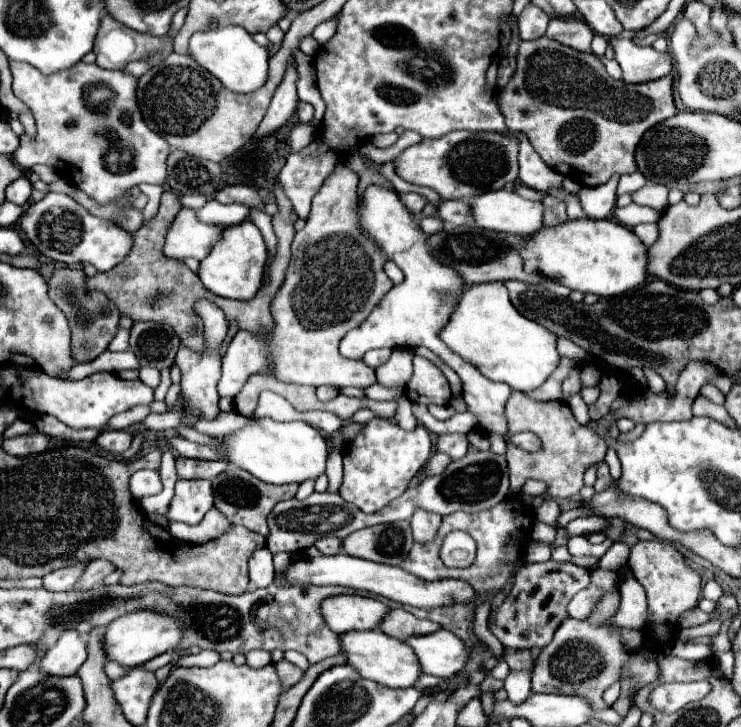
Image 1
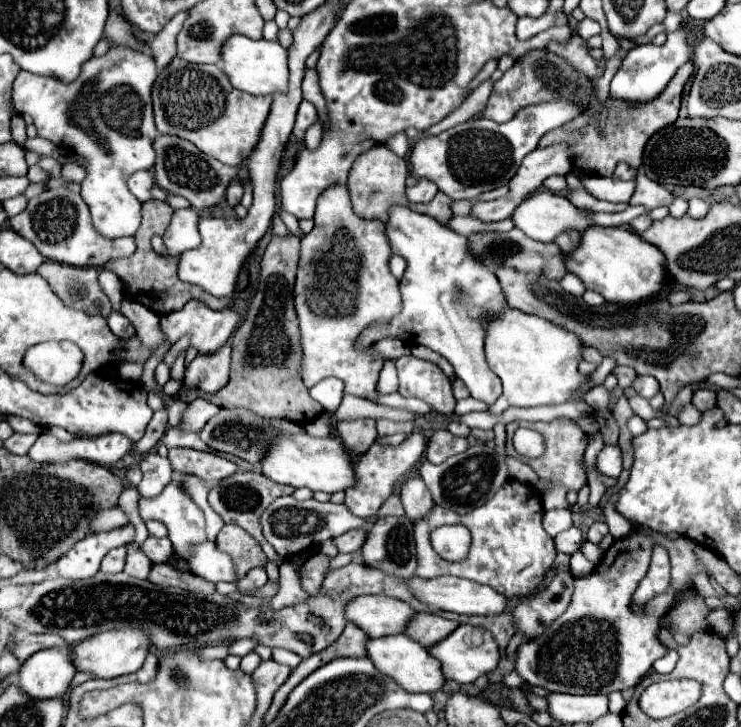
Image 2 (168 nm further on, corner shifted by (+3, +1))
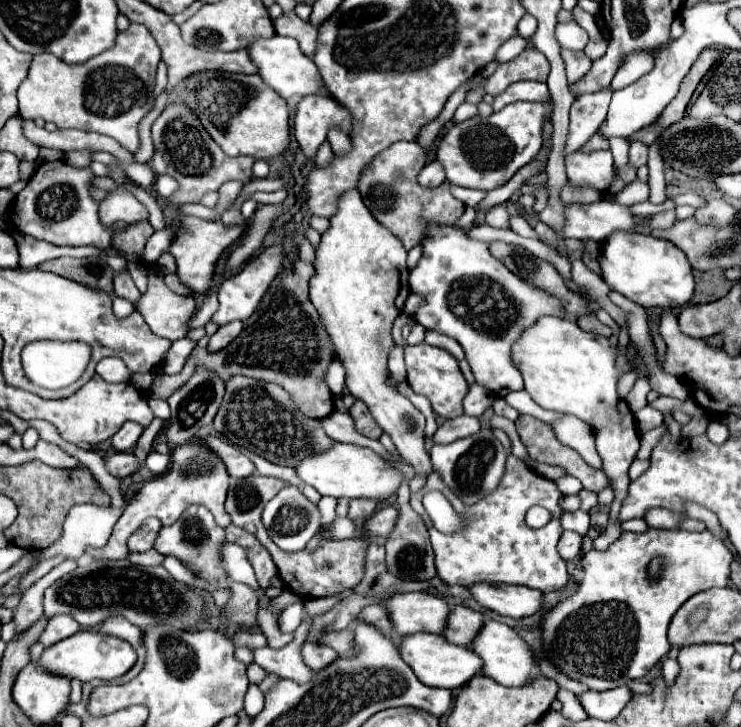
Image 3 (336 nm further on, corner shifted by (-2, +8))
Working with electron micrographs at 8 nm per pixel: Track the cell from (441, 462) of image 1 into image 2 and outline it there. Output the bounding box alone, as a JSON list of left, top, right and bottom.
[425,429,467,465]

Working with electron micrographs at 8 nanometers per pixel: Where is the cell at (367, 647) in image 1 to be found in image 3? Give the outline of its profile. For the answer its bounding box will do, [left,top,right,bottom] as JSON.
[400,632,482,688]

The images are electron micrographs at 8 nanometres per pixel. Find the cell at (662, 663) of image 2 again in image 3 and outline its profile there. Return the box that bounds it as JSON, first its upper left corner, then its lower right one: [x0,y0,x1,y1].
[662,658,680,686]

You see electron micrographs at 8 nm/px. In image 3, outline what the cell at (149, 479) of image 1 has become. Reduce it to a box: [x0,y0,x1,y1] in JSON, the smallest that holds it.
[104,452,138,478]

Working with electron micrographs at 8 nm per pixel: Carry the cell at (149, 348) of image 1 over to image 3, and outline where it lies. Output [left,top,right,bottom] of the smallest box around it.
[114,270,140,302]

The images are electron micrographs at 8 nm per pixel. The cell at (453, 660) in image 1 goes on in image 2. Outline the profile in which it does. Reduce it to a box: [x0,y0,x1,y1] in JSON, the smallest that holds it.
[429,625,499,683]

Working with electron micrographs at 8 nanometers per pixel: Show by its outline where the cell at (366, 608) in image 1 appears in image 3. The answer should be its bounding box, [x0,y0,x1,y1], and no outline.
[384,592,452,636]

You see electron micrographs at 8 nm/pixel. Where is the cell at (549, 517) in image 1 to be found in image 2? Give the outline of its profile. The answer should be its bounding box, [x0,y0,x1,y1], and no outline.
[543,509,573,537]

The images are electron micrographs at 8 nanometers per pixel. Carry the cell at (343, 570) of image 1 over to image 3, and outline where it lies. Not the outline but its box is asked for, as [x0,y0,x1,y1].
[470,584,544,618]

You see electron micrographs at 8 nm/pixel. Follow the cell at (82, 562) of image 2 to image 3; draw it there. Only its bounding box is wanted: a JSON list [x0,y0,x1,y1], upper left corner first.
[86,438,230,560]

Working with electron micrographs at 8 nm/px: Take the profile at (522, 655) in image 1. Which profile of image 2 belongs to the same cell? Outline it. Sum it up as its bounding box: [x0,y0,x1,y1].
[521,684,547,711]

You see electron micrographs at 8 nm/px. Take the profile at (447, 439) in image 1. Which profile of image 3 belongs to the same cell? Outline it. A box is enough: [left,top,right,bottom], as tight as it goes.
[464,384,494,416]

